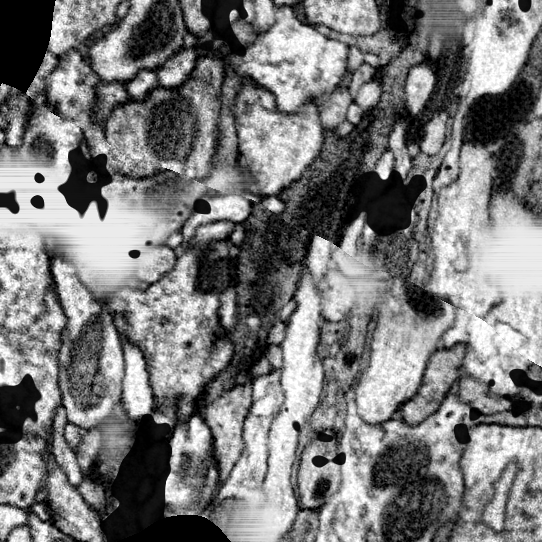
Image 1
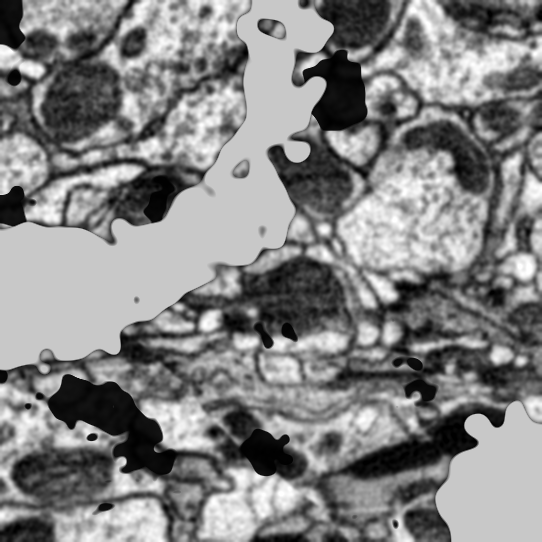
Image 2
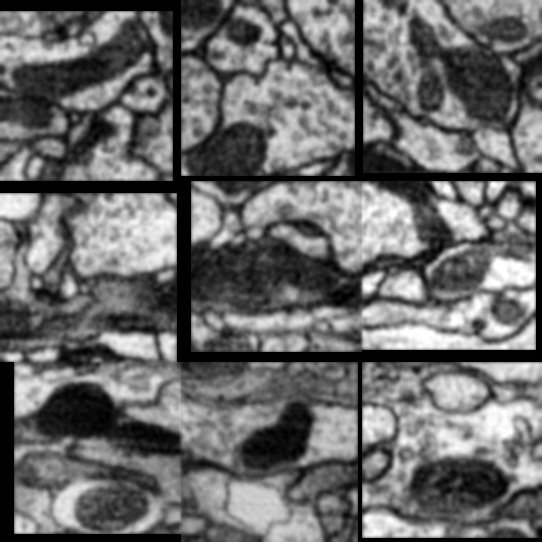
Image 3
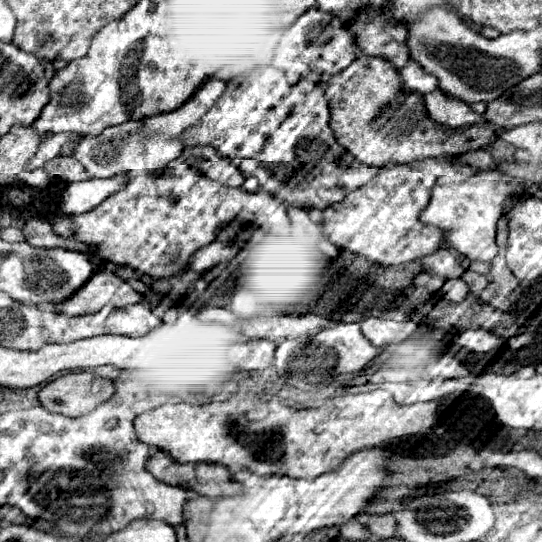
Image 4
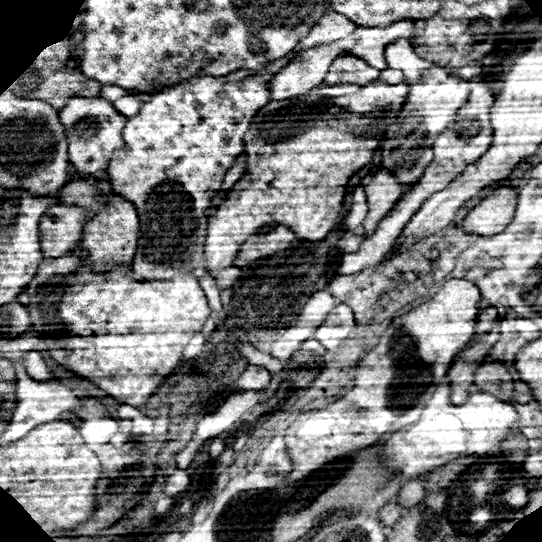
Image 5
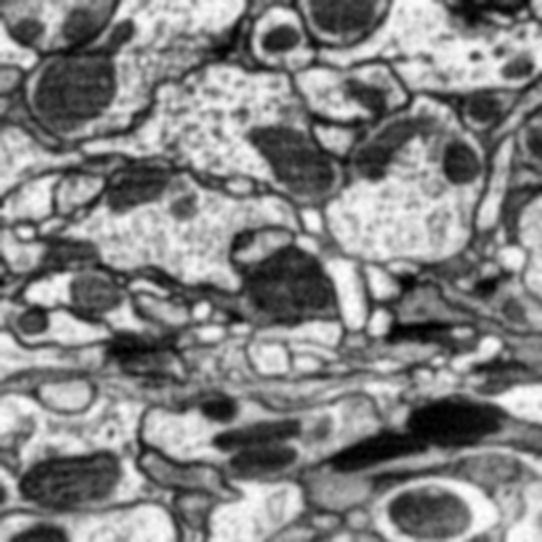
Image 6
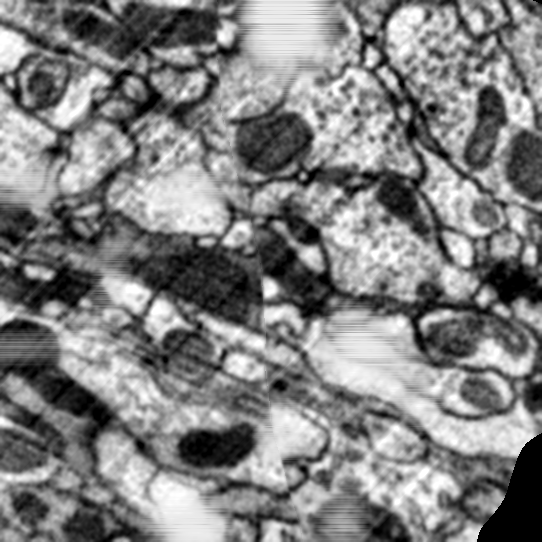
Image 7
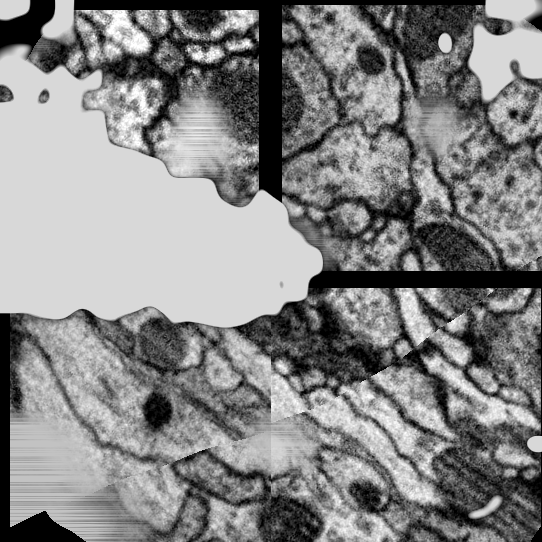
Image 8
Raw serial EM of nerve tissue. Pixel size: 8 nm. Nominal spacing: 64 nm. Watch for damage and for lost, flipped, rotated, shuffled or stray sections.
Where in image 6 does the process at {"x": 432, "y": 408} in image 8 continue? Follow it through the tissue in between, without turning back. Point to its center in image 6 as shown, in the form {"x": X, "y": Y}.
{"x": 163, "y": 312}

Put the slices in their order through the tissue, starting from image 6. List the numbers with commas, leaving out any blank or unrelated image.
6, 2, 5, 3, 7, 4, 1, 8

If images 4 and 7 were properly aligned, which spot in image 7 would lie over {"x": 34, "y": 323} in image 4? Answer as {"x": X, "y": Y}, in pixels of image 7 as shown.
{"x": 454, "y": 385}

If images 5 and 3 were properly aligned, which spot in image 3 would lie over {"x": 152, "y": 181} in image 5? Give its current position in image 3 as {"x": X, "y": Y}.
{"x": 251, "y": 118}

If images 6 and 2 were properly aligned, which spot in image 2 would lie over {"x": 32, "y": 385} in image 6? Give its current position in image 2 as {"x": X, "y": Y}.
{"x": 21, "y": 375}

